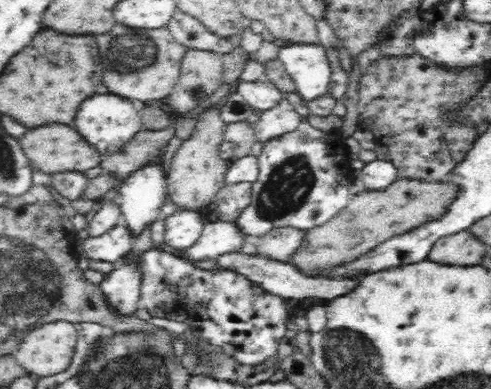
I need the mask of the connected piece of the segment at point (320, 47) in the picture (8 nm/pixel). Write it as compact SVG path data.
M284 43L277 58L306 102L328 93L330 63L323 44Z

